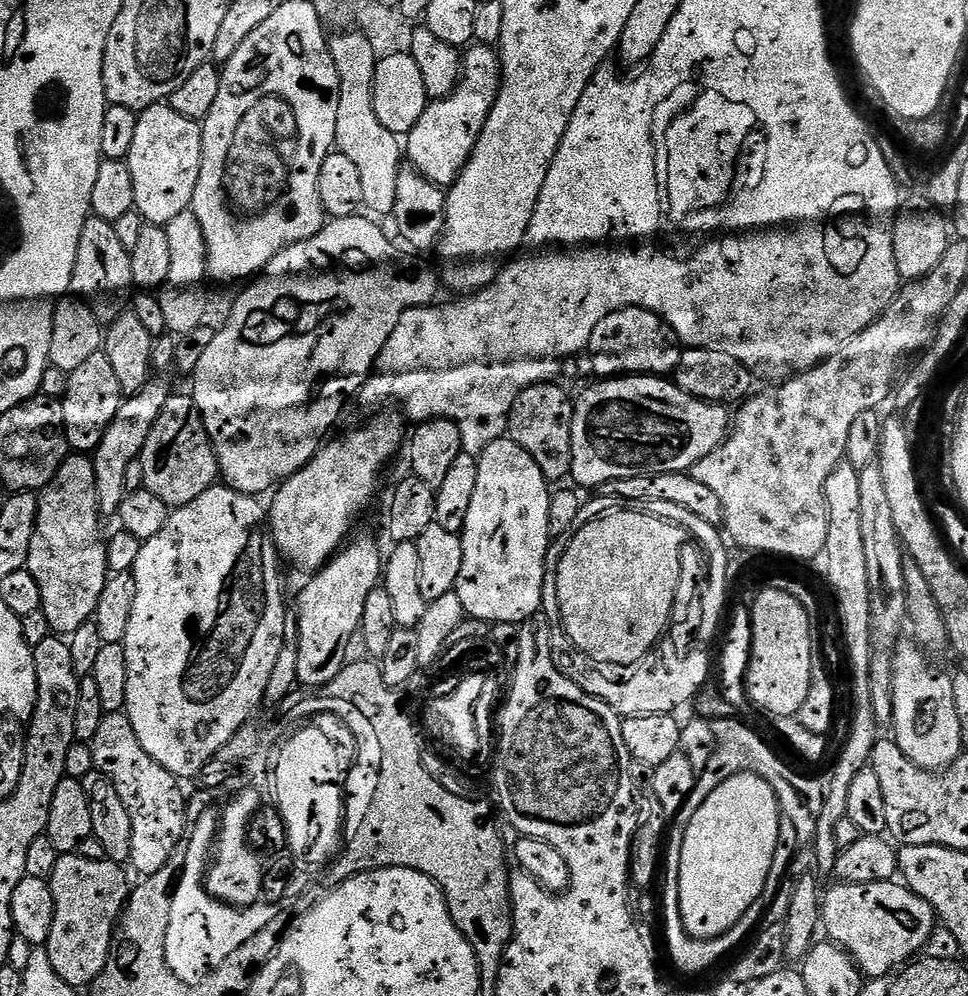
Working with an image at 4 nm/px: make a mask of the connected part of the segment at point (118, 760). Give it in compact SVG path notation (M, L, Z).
M109 712L102 718L102 726L98 726L98 734L94 734L90 747L96 763L95 771L110 778L114 790L118 790L118 798L122 798L122 803L130 814L131 871L136 871L140 878L147 878L169 867L173 863L172 855L184 836L184 827L190 824L190 814L188 818L188 808L184 805L184 792L180 789L181 781L172 776L170 770L158 766L158 762L154 762L154 758L150 758L146 750L142 750L138 734L134 734L134 726L130 726L130 718L124 712Z

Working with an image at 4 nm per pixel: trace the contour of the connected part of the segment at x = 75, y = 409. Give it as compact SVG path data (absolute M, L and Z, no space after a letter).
M102 350L95 352L86 363L78 366L78 370L67 375L68 389L58 404L64 419L64 437L73 453L95 453L110 422L114 422L120 405L126 399L124 391L122 386L118 386L118 378L114 375L114 366L110 366L110 358Z

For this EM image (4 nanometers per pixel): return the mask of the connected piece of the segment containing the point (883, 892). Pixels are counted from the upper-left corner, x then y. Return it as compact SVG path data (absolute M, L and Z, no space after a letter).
M886 880L874 881L872 884L834 884L836 885L822 896L822 928L823 931L824 928L828 931L827 939L843 948L865 977L884 978L889 975L887 972L895 973L901 966L907 965L913 957L920 954L915 952L920 952L927 946L932 931L938 928L938 917L930 902L918 898L918 894L914 894L903 883Z

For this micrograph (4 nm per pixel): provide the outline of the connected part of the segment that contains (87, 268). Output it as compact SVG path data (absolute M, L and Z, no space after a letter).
M89 215L88 221L82 226L82 238L78 242L70 292L73 297L90 305L101 325L112 324L122 315L124 299L129 299L128 291L132 292L134 288L131 261L132 253L126 250L126 246L122 246L118 234L114 234L112 221Z

